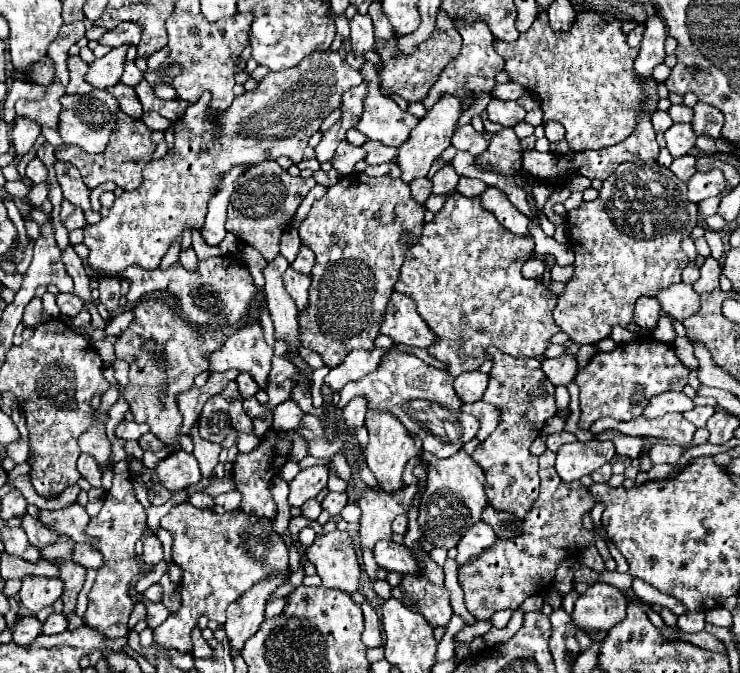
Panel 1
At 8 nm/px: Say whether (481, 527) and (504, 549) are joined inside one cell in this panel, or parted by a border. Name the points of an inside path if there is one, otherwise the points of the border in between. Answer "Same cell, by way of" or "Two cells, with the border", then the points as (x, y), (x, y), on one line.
Two cells, with the border (459, 566), (463, 566), (468, 560), (488, 549), (496, 542), (497, 538)

